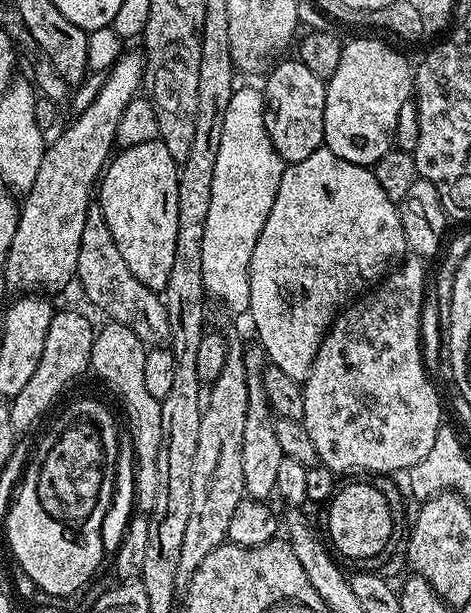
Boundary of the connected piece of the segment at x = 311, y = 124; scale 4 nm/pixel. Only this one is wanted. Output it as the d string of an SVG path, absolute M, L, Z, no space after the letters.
M290 57L270 73L269 80L263 86L267 137L271 137L275 153L279 153L287 165L304 161L324 144L325 84L326 80L315 77L315 73L311 73L311 69L307 69L300 59Z

